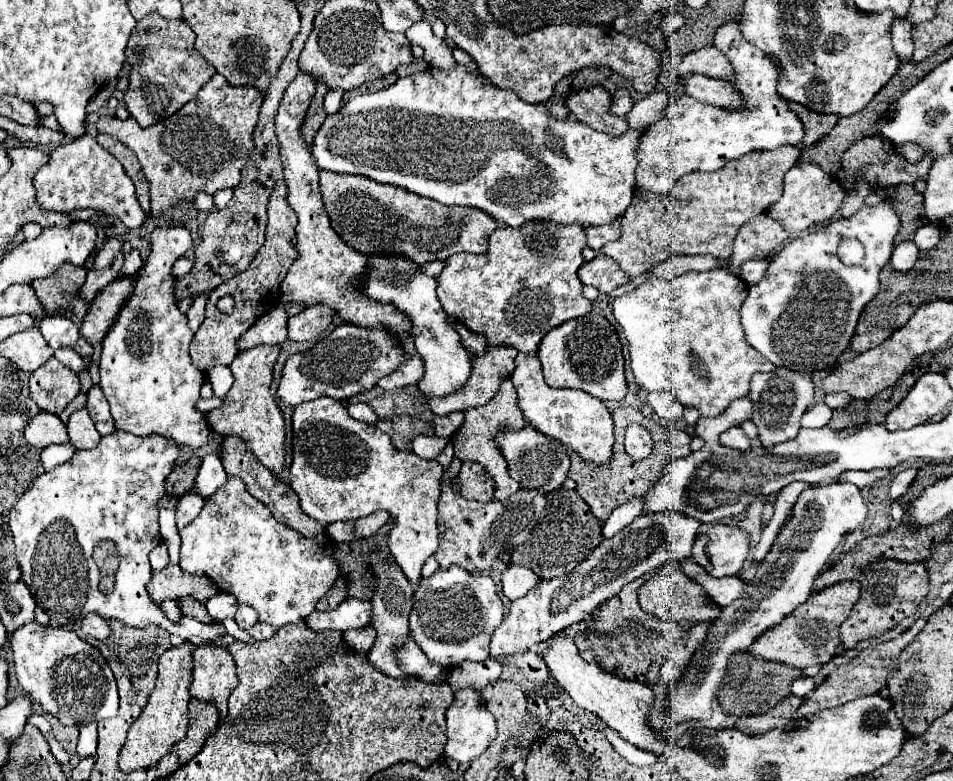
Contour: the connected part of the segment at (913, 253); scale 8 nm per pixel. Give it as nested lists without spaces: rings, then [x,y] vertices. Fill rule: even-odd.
[[[903,241],[899,245],[895,245],[893,255],[891,255],[891,265],[895,271],[909,271],[915,261],[917,261],[919,249],[915,247],[913,241]]]

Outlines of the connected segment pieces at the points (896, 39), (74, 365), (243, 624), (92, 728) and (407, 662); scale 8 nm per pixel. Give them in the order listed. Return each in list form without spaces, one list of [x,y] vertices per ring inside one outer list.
[[[895,19],[891,25],[893,49],[901,63],[911,60],[914,50],[912,25],[907,19]]]
[[[63,347],[63,349],[57,349],[55,351],[55,359],[57,361],[61,361],[63,365],[67,365],[67,367],[71,367],[73,371],[83,371],[83,369],[87,369],[91,363],[87,363],[87,361],[83,361],[81,359],[81,355],[73,349],[73,347]]]
[[[239,607],[237,615],[235,615],[235,621],[241,629],[247,629],[247,627],[257,623],[257,615],[255,615],[255,611],[251,611],[251,607]]]
[[[88,723],[80,728],[77,753],[81,757],[93,757],[97,749],[97,725],[95,723]]]
[[[409,635],[405,643],[395,647],[397,665],[403,669],[405,675],[423,679],[423,681],[445,681],[447,673],[439,665],[431,665],[429,659],[425,659],[423,651],[415,643],[415,639]]]

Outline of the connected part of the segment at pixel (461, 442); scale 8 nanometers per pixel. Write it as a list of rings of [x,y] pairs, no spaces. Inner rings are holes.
[[[507,379],[501,389],[497,391],[497,395],[483,407],[473,407],[465,413],[465,423],[461,425],[461,429],[453,435],[453,447],[455,447],[455,455],[461,461],[477,461],[481,463],[493,477],[497,489],[495,489],[495,499],[507,499],[511,497],[515,491],[519,491],[519,483],[515,483],[509,477],[509,469],[507,469],[507,461],[503,459],[503,453],[499,449],[499,445],[495,443],[495,437],[503,431],[521,431],[525,427],[525,419],[517,407],[517,391],[515,385]]]

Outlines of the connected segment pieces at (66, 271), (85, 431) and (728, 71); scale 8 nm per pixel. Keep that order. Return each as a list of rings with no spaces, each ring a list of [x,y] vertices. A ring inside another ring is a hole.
[[[67,263],[67,265],[61,265],[51,277],[35,279],[31,287],[45,303],[49,313],[67,315],[73,323],[79,325],[89,307],[89,303],[85,303],[83,299],[75,299],[79,287],[85,283],[85,275],[87,275],[85,267]]]
[[[79,409],[71,415],[67,429],[69,429],[69,443],[75,449],[95,449],[101,441],[101,435],[85,409]]]
[[[705,47],[691,55],[685,55],[677,69],[677,75],[679,79],[689,75],[705,75],[713,79],[731,81],[735,77],[735,69],[731,61],[717,47]]]

